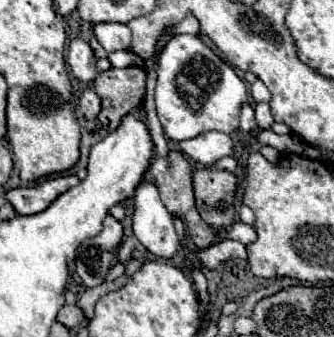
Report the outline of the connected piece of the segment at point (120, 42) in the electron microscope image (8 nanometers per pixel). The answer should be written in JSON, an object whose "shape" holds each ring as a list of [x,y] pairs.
{"shape":[[[100,22],[94,26],[94,36],[106,52],[114,52],[114,50],[126,50],[130,46],[132,32],[126,24]]]}

